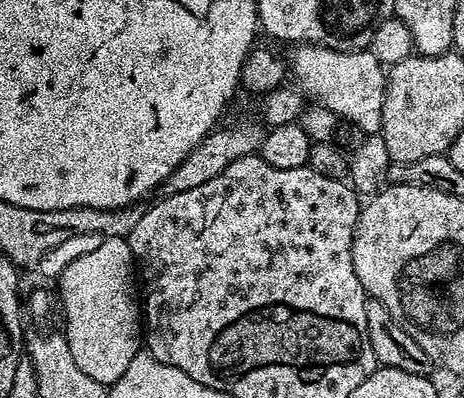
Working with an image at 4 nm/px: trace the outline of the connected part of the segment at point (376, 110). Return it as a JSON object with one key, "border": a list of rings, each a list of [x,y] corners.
{"border":[[[297,44],[291,49],[290,76],[309,101],[334,110],[340,119],[364,134],[379,133],[382,126],[386,68],[371,50],[339,52],[320,44]]]}

